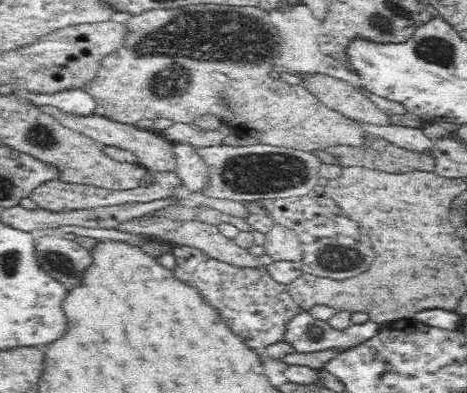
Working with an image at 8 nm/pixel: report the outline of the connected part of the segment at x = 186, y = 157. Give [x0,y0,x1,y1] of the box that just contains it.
[172,143,210,193]

